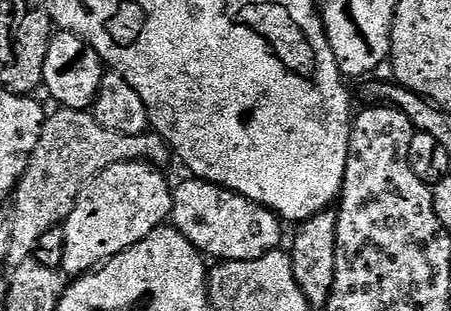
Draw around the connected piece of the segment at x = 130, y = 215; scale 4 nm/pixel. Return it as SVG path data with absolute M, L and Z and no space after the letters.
M147 161L119 162L79 187L80 195L78 190L70 216L62 223L62 229L66 232L66 256L62 267L65 275L83 276L93 273L111 258L125 254L132 246L157 233L161 229L159 226L169 221L172 213L173 187L168 186L167 180L152 166L155 165Z

